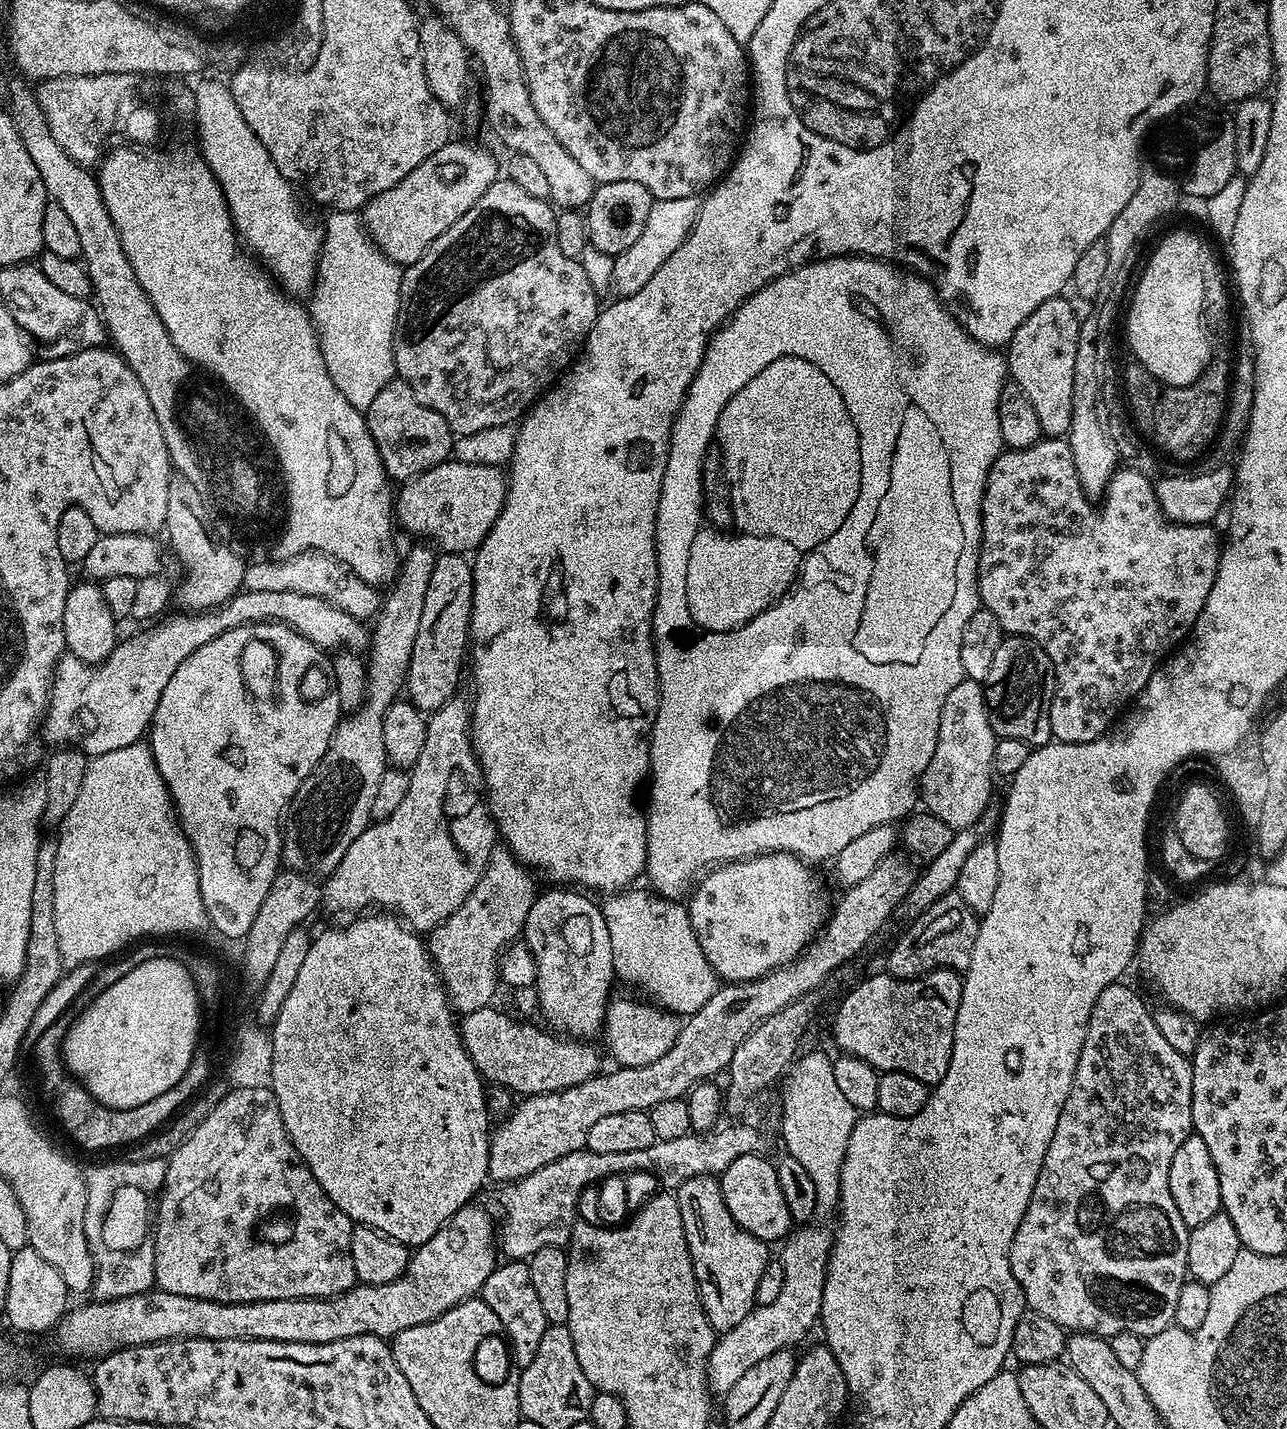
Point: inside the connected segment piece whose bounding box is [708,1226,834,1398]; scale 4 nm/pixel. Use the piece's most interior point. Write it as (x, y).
(770, 1327)

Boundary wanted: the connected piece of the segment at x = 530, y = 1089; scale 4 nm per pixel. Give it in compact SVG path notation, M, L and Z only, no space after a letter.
M489 1006L486 1008L479 1008L478 1010L474 1010L473 1012L463 1013L462 1019L458 1024L460 1030L460 1040L464 1044L464 1049L468 1054L470 1054L470 1058L474 1062L474 1066L477 1070L479 1070L481 1077L485 1081L496 1083L500 1086L505 1086L506 1088L513 1090L515 1093L523 1094L525 1097L529 1096L540 1096L544 1092L561 1092L562 1090L566 1090L570 1086L578 1086L582 1082L586 1082L589 1080L591 1076L597 1075L601 1071L602 1065L600 1065L600 1056L595 1052L594 1049L588 1048L592 1046L585 1046L581 1041L575 1038L569 1038L563 1034L553 1034L547 1027L541 1026L541 1028L535 1028L532 1024L523 1024L520 1020L514 1020L512 1017L507 1016L504 1012L499 1012L496 1009L496 1006Z

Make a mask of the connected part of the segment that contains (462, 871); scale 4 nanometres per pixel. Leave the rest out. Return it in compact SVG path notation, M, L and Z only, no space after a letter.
M460 698L448 700L437 712L433 712L427 717L427 722L426 746L422 746L422 754L418 754L418 762L408 772L410 790L406 790L405 800L399 804L398 810L394 810L394 814L390 814L390 818L369 823L368 828L362 830L362 834L358 834L358 838L354 838L354 842L350 842L350 850L346 850L342 862L338 862L338 866L327 877L328 881L323 881L323 911L360 914L365 910L387 910L389 913L395 914L397 917L407 921L417 933L427 934L431 932L433 928L439 926L450 914L454 914L454 910L458 910L458 906L462 906L462 902L466 902L470 890L474 890L478 878L482 878L484 867L488 865L490 854L493 848L497 847L498 844L498 829L495 820L492 819L491 812L488 811L488 801L486 799L486 789L484 787L484 772L480 769L480 763L476 757L476 752L472 748L469 705L465 703L465 701L463 704Z

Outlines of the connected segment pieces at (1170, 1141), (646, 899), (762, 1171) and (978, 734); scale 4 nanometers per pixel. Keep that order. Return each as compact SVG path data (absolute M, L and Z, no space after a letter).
M1124 982L1106 986L1106 990L1098 994L1098 1002L1094 1002L1072 1089L1066 1098L1066 1106L1062 1106L1062 1114L1058 1114L1058 1126L1054 1129L1054 1138L1050 1138L1050 1150L1046 1150L1030 1206L1026 1206L1026 1214L1010 1246L1012 1273L1022 1290L1024 1303L1031 1311L1050 1318L1061 1327L1078 1332L1093 1332L1105 1338L1111 1338L1119 1332L1133 1332L1145 1338L1157 1336L1173 1323L1178 1290L1182 1290L1188 1276L1190 1229L1182 1222L1182 1214L1178 1214L1178 1206L1174 1206L1174 1198L1170 1194L1170 1162L1174 1162L1174 1150L1178 1150L1178 1146L1182 1146L1182 1142L1186 1142L1193 1132L1191 1059L1178 1054L1178 1050L1174 1050L1174 1046L1162 1038L1162 1030L1158 1030L1153 1009L1144 1005L1134 989L1127 988Z
M625 890L609 895L608 901L603 901L602 911L606 918L606 928L610 930L610 942L614 950L614 966L616 967L617 977L626 978L632 984L637 984L644 992L649 992L653 996L653 1001L656 1001L662 1008L673 1014L679 1014L681 1017L687 1018L692 1016L698 1010L702 1010L702 1006L706 1006L706 1002L710 1002L710 998L716 992L718 987L718 977L716 971L710 966L710 962L706 960L706 954L702 952L702 946L698 942L698 938L692 929L692 923L688 917L687 907L683 903L675 904L672 900L663 900L660 896L655 896L652 892L632 892L636 890Z
M751 1152L734 1158L724 1172L719 1173L720 1189L726 1198L726 1206L736 1222L754 1238L765 1242L783 1241L793 1231L794 1221L782 1198L782 1186L778 1182L776 1164L767 1160L767 1155Z
M967 678L950 690L942 706L930 766L926 766L918 785L923 807L953 830L971 828L989 811L988 799L992 796L994 777L992 763L998 737L988 717L984 690L981 681Z

